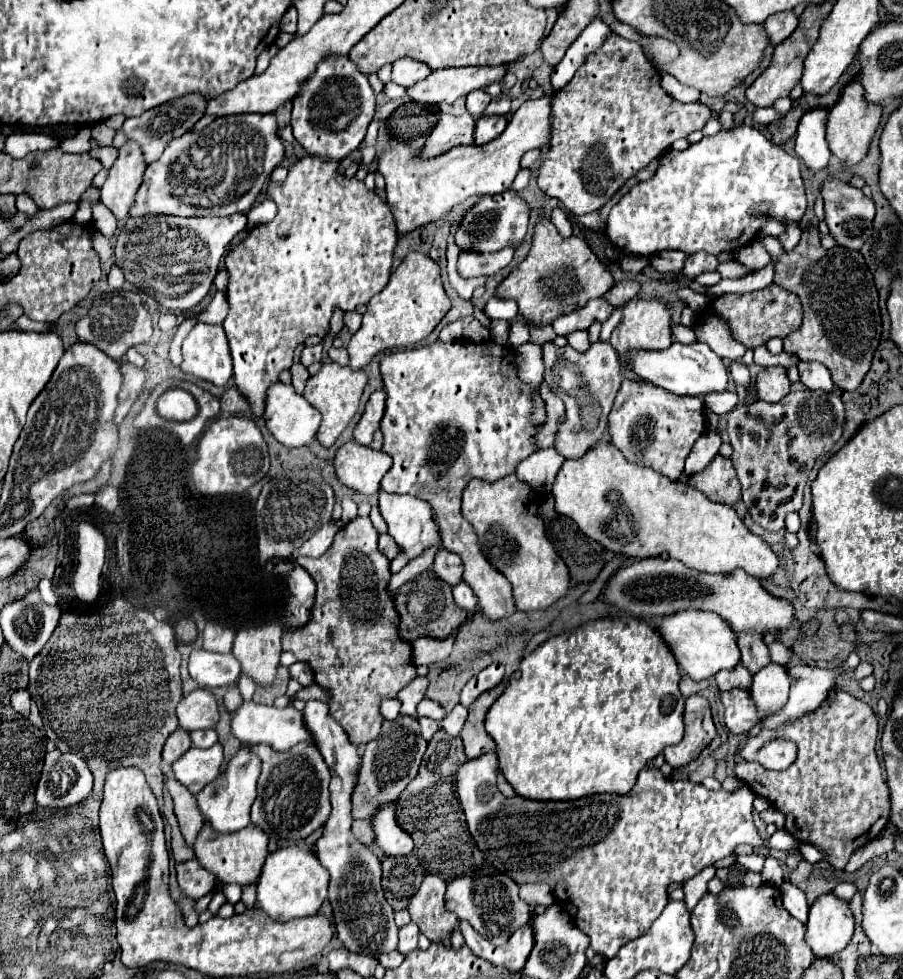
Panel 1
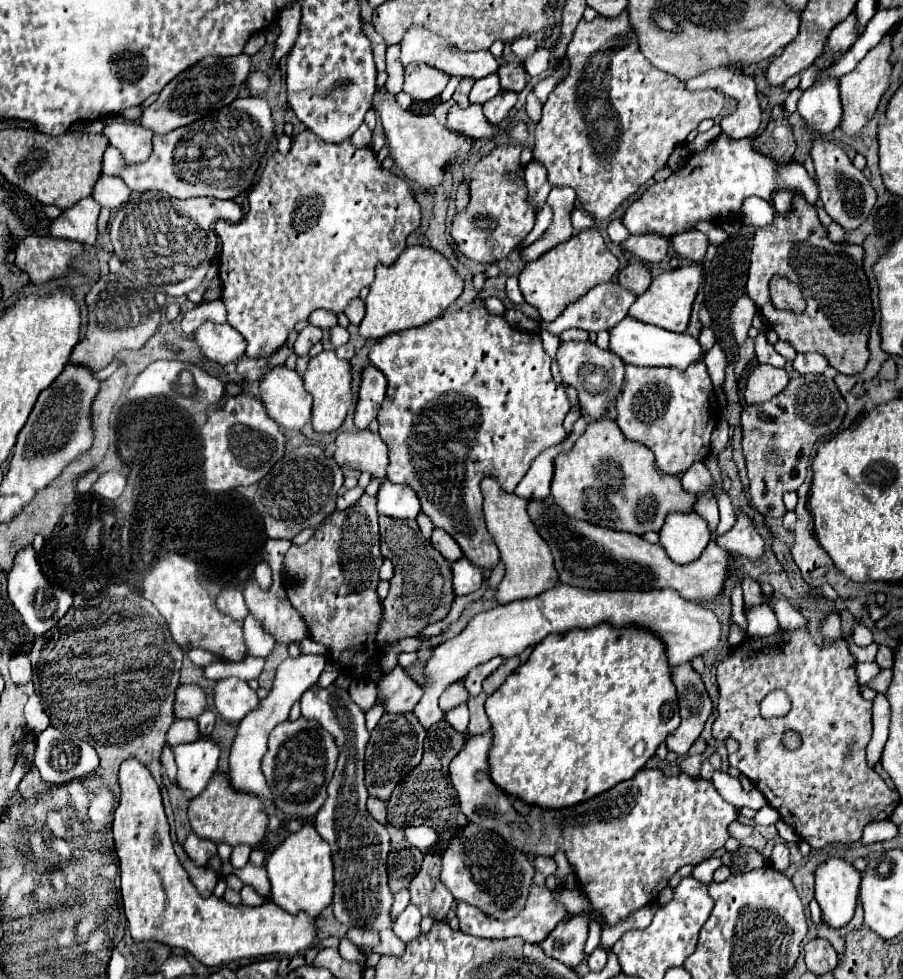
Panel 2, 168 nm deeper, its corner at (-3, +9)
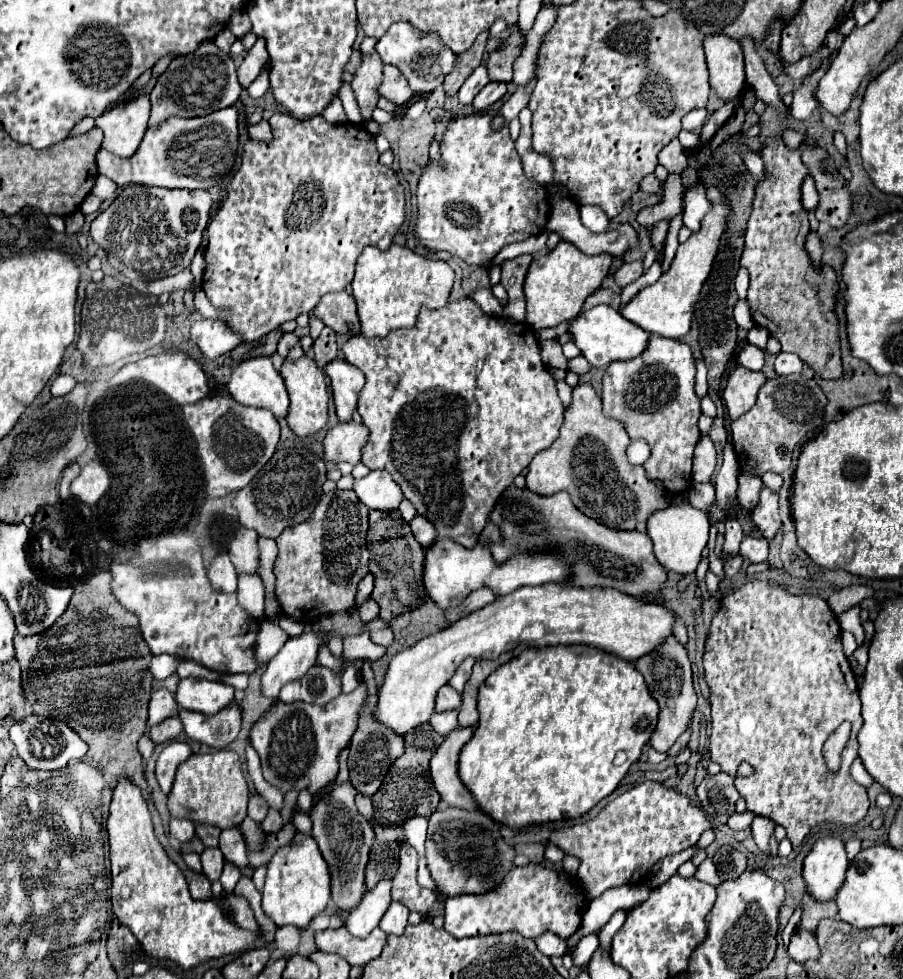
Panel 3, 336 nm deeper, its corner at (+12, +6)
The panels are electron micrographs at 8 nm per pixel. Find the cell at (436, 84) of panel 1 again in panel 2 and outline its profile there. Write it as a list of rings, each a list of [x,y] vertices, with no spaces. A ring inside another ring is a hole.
[[[415,63],[405,67],[405,85],[403,91],[409,93],[415,101],[429,101],[445,89],[449,81],[449,75],[425,65],[425,63]]]

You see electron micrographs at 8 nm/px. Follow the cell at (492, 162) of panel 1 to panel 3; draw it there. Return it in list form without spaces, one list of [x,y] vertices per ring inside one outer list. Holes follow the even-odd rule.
[[[374,52],[370,56],[364,56],[362,66],[354,74],[352,90],[354,90],[356,102],[360,106],[364,120],[372,120],[372,112],[378,104],[378,98],[380,98],[378,88],[382,84],[382,68],[384,68],[384,62]]]

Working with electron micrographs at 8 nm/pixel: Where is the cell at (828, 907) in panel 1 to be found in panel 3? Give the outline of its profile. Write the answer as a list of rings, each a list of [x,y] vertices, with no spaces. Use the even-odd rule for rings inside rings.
[[[834,836],[818,840],[804,858],[802,878],[806,892],[822,904],[834,900],[846,880],[846,868],[848,858],[844,844]]]

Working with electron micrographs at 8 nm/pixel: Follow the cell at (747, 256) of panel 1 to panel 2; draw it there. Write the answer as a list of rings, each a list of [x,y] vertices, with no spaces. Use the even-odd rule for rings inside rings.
[[[793,193],[793,207],[787,215],[775,209],[773,223],[755,233],[747,293],[759,309],[761,299],[769,295],[773,275],[791,279],[807,301],[803,313],[761,311],[779,339],[791,343],[799,353],[823,353],[829,365],[843,375],[859,375],[869,359],[867,335],[873,321],[869,283],[863,273],[863,249],[859,245],[833,243],[817,217],[817,209],[799,193]]]

